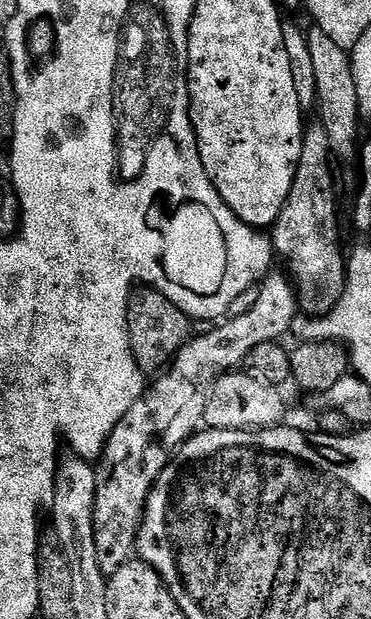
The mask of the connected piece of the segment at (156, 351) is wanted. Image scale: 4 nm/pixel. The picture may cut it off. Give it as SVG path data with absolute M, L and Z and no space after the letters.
M138 287L129 298L129 345L141 371L157 374L168 368L177 357L177 351L191 338L189 324L191 317L156 288Z

